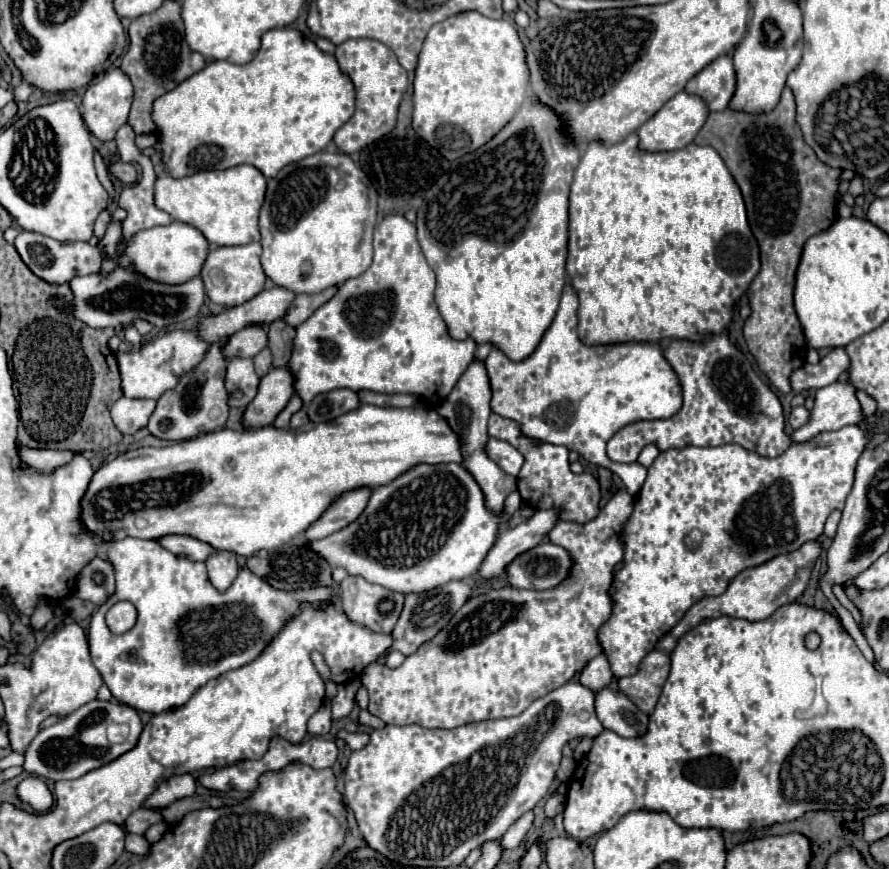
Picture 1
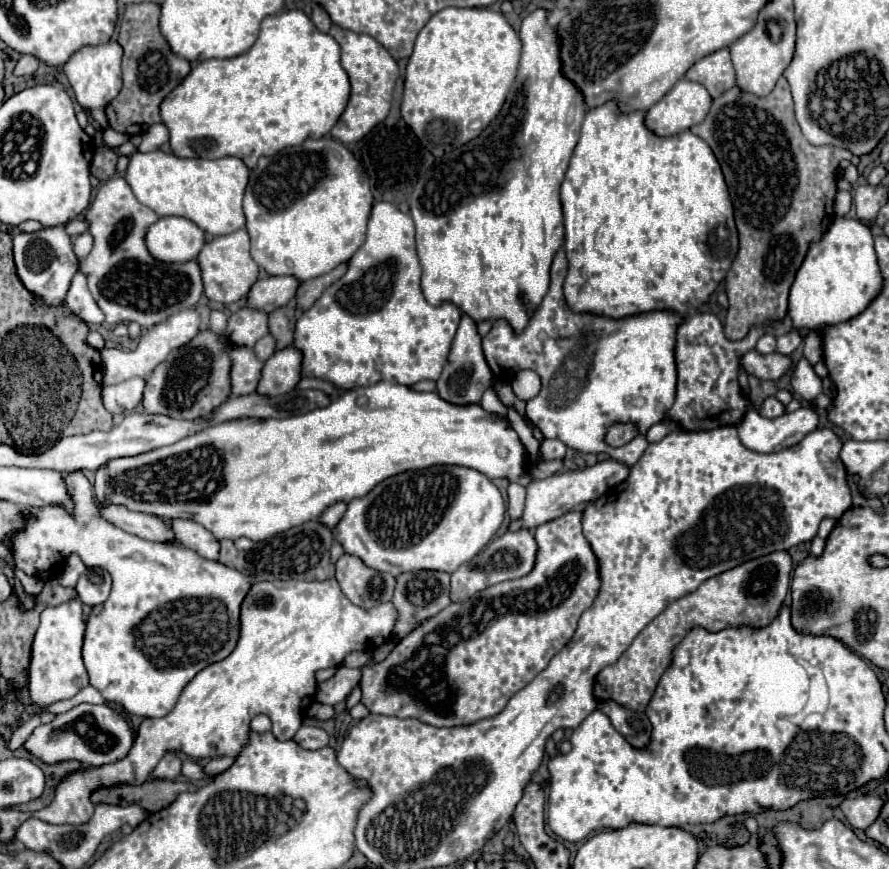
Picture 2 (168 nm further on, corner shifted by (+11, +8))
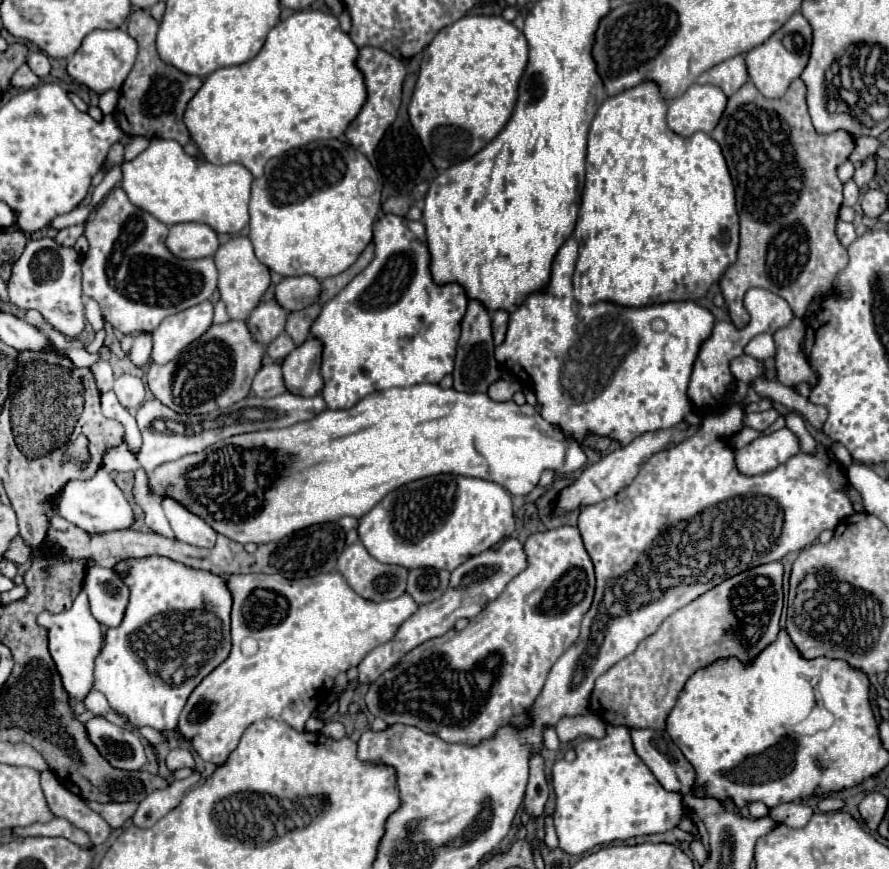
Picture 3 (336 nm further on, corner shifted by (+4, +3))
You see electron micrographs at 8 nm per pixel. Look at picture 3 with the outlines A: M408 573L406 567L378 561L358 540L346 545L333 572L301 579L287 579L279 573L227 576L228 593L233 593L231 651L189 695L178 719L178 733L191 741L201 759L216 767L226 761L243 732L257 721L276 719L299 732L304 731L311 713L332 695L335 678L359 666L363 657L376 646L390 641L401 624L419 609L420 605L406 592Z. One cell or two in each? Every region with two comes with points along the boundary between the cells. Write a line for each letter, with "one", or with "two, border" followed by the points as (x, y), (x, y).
A: two, border (336, 570), (358, 594), (370, 600), (390, 599), (406, 592)

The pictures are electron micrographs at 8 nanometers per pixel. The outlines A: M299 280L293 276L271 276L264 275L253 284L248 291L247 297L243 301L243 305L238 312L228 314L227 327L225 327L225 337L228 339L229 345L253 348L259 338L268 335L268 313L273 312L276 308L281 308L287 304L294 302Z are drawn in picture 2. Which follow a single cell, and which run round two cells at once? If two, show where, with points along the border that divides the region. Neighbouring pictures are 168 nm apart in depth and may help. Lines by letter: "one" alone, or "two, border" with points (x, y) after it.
A: two, border (242, 305), (253, 309), (260, 309), (266, 315)

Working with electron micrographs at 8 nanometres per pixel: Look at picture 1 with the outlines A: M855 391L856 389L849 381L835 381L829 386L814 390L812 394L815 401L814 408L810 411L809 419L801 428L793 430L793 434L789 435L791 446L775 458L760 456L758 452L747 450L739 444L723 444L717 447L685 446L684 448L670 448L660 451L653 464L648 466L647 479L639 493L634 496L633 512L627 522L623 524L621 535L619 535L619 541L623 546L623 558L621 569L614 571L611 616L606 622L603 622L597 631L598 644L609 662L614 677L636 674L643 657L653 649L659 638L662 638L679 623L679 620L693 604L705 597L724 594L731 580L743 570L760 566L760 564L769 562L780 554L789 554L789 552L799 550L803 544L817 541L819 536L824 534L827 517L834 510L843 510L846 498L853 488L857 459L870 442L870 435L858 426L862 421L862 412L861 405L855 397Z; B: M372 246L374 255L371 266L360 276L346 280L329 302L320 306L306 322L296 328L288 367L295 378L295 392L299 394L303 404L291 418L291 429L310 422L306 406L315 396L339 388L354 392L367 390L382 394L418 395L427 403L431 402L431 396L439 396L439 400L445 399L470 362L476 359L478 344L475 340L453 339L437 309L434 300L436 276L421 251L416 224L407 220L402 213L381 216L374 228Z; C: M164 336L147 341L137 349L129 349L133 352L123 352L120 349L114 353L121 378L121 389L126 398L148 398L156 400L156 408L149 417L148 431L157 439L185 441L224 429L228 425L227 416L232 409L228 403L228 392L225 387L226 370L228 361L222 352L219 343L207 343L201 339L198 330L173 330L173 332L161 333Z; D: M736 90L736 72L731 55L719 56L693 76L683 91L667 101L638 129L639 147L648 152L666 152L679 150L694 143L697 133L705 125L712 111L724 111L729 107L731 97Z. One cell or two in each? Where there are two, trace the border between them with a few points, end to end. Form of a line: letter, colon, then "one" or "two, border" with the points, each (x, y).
A: two, border (857, 425), (843, 425), (838, 429), (822, 431), (801, 443), (791, 443)
B: one
C: two, border (210, 343), (201, 359), (157, 400)
D: two, border (684, 88), (686, 91), (698, 95), (711, 111)

